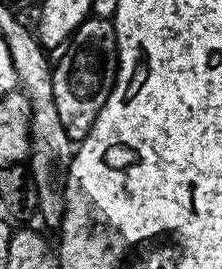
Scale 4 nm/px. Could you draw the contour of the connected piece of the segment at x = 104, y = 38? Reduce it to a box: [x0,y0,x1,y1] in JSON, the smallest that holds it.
[52,16,118,144]

